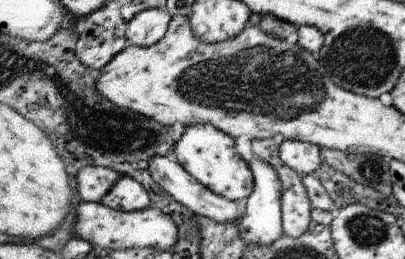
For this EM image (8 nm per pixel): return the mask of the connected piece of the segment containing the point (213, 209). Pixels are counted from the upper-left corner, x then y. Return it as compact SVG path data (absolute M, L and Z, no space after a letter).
M157 156L150 161L148 167L151 169L153 181L162 187L167 194L177 201L177 203L186 206L189 210L193 211L197 216L204 216L212 221L229 224L237 222L245 215L244 203L235 200L229 200L225 197L215 194L213 191L203 186L197 178L192 177L179 163L169 161L166 156Z

